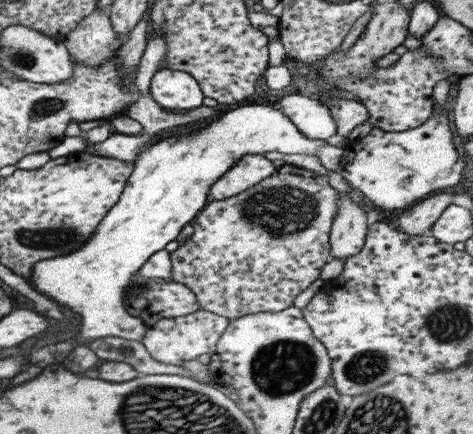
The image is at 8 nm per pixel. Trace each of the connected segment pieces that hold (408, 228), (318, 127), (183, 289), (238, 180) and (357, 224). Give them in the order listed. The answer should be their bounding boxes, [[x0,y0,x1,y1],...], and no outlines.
[[399,190,453,235],[279,94,337,141],[123,280,199,327],[209,154,277,200],[329,191,367,260]]

